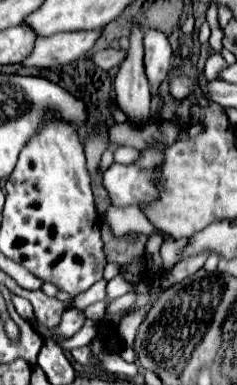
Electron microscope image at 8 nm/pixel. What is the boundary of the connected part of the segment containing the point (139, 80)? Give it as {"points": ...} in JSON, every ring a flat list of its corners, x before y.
{"points":[[139,25,131,27,129,35,129,49,127,57,119,65,119,73,115,77,115,97,119,107,125,111,127,119,135,119,135,123,143,123,143,119,149,119,149,105,151,105,151,87,143,69,143,29]]}

